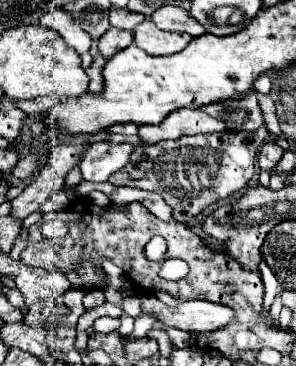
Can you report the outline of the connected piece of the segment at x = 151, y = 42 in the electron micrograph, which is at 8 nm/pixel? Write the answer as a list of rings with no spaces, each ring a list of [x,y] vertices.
[[[143,20],[135,26],[135,44],[153,56],[169,56],[183,50],[191,42],[191,34],[185,32],[165,32],[159,30],[151,20]]]

